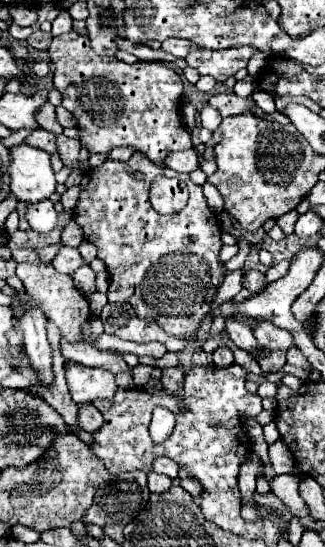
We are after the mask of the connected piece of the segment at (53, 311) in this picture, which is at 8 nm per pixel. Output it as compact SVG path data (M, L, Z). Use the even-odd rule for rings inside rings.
M17 264L17 276L23 282L27 294L39 302L41 310L49 320L57 324L61 330L63 338L81 338L85 340L83 334L83 324L89 320L89 302L87 298L75 288L71 276L57 272L51 264Z

